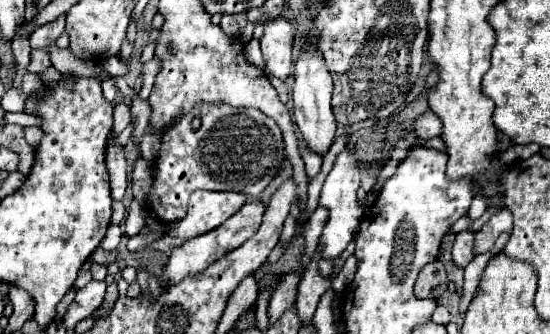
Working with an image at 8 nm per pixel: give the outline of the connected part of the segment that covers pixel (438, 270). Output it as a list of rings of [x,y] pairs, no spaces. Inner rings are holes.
[[[434,261],[426,267],[422,267],[418,279],[416,279],[416,285],[414,285],[414,293],[420,297],[420,299],[438,299],[444,291],[446,291],[446,285],[448,285],[448,275],[446,275],[446,269],[440,261]]]

